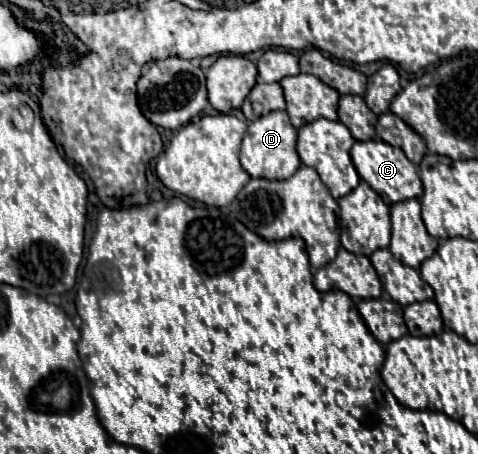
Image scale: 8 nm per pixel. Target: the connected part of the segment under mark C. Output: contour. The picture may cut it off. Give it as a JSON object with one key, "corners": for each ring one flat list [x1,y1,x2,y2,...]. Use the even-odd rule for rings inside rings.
{"corners":[[375,139,355,141,351,147,351,159,359,177,367,181,371,189,375,189,375,193,379,193,389,205,411,199,411,197,415,199,421,197,423,187,421,187,417,167,405,157,405,153,399,147,391,147,385,141,375,141]]}

